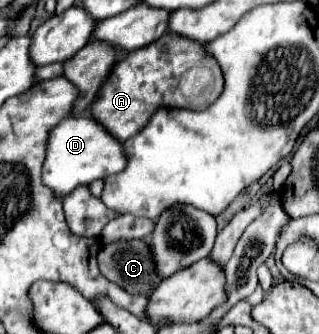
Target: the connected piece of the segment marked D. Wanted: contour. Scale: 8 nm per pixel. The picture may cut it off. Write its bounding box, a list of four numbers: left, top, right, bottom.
[42,117,126,197]

